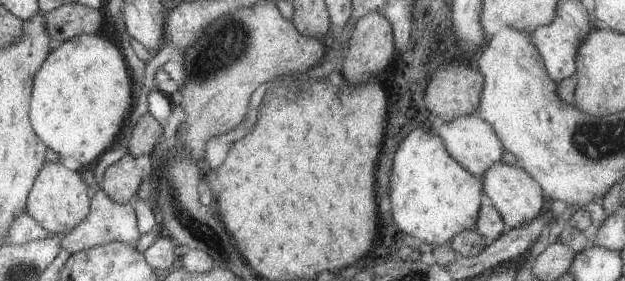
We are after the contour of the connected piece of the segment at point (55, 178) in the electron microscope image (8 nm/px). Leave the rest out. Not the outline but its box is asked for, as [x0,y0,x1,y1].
[27,161,90,235]

